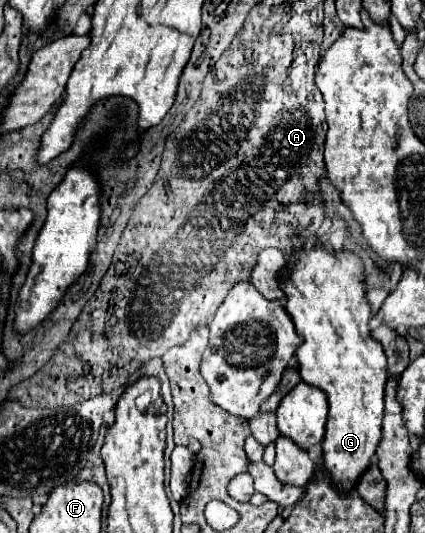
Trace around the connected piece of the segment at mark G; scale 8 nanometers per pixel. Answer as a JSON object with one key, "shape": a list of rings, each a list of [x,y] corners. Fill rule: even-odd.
{"shape":[[[293,239],[295,243],[295,259],[297,263],[289,261],[289,271],[283,275],[281,287],[285,287],[287,295],[287,313],[291,315],[295,329],[303,343],[297,349],[297,361],[299,361],[299,373],[301,379],[313,387],[319,387],[329,401],[329,417],[323,437],[323,467],[331,477],[333,487],[337,487],[343,493],[351,493],[357,487],[357,481],[361,475],[369,469],[371,457],[375,455],[375,449],[381,439],[381,421],[383,421],[383,395],[385,395],[385,383],[389,379],[387,375],[387,359],[383,353],[383,347],[371,337],[369,333],[369,317],[371,309],[365,301],[365,289],[363,289],[363,265],[359,257],[351,253],[327,253],[321,245],[313,247],[309,253],[303,253],[303,243],[299,239]]]}

